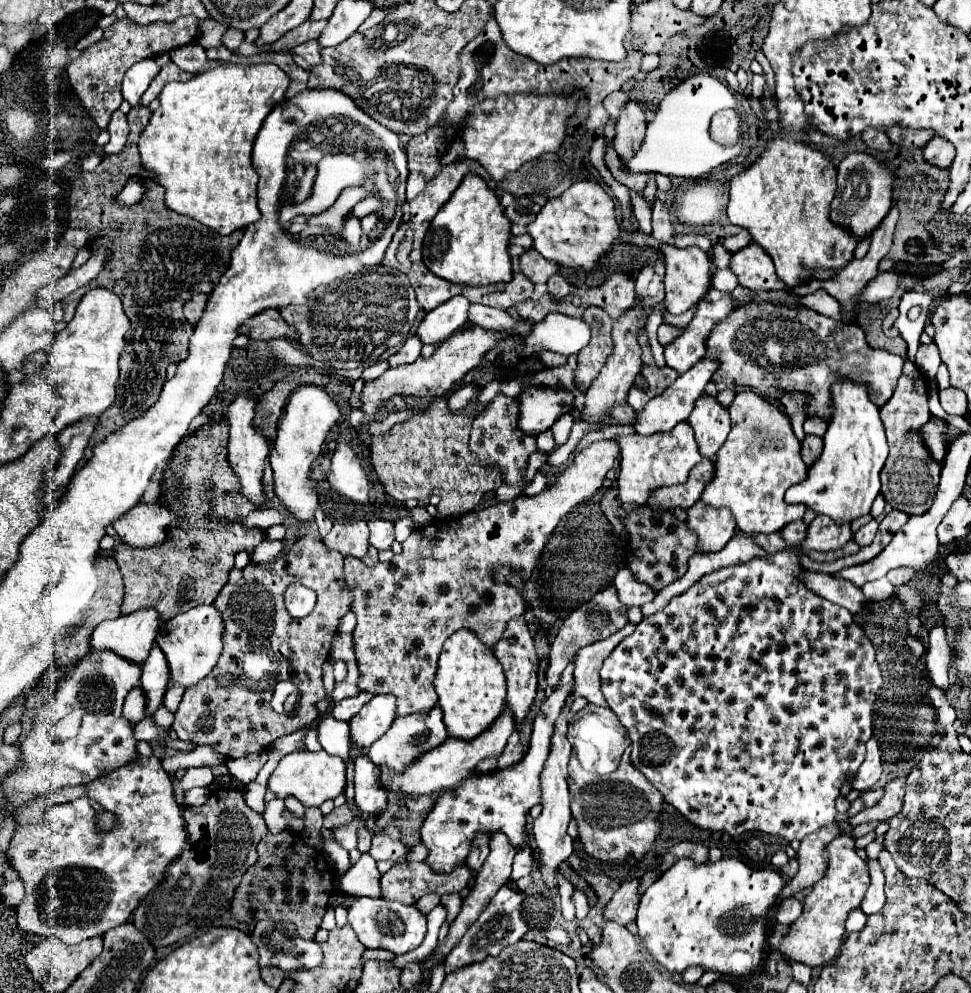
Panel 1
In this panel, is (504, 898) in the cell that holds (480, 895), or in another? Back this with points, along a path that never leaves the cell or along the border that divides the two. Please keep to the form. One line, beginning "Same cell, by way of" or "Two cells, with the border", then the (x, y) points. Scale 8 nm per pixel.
Two cells, with the border (466, 932), (477, 920), (477, 917), (480, 917), (481, 911), (484, 911), (488, 902), (494, 897), (494, 894), (502, 886), (506, 885)

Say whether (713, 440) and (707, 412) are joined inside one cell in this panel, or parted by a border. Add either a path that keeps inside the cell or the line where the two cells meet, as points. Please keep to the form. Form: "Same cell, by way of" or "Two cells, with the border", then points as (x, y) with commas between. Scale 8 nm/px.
Same cell, by way of (708, 425)

